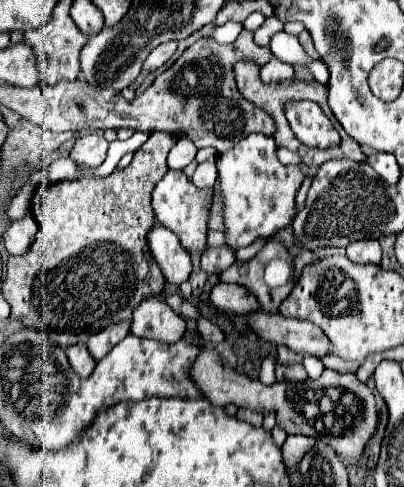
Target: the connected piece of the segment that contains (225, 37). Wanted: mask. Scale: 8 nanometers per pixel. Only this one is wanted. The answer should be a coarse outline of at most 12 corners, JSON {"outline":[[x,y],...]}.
{"outline":[[225,22],[217,26],[217,42],[233,42],[243,24]]}

